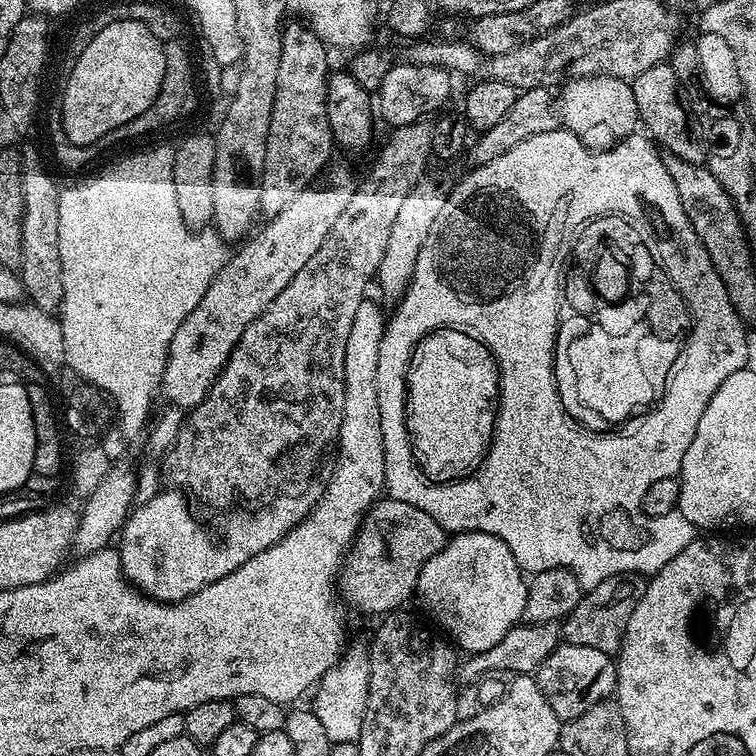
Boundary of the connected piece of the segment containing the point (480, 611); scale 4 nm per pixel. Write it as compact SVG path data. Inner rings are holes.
M485 532L455 533L442 546L442 550L438 550L438 554L434 554L434 558L422 566L415 591L418 600L420 596L421 602L428 607L429 614L445 628L443 631L450 637L451 643L464 654L485 652L490 650L490 646L498 646L510 629L523 621L527 593L528 580L525 573L521 572L514 554L510 554L510 546L506 546L506 542L502 542L502 538L495 534Z

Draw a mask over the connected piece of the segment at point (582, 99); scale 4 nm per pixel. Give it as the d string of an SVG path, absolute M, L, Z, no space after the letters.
M613 76L575 77L567 81L561 90L556 100L557 117L561 125L579 137L592 151L612 148L625 137L635 133L639 125L639 116L629 81L616 79Z

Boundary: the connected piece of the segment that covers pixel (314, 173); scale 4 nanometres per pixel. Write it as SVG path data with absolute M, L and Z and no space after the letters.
M307 23L291 24L283 29L282 62L278 62L278 86L274 90L270 134L266 138L266 162L260 189L260 212L264 214L278 211L290 197L315 185L333 159L334 141L326 118L329 49Z

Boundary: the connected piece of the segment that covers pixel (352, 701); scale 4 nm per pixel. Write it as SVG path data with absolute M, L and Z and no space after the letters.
M360 634L347 641L344 655L339 663L326 672L313 691L310 707L315 717L321 721L326 734L335 744L355 743L361 734L362 720L365 717L366 700L369 697L370 656L369 635Z

